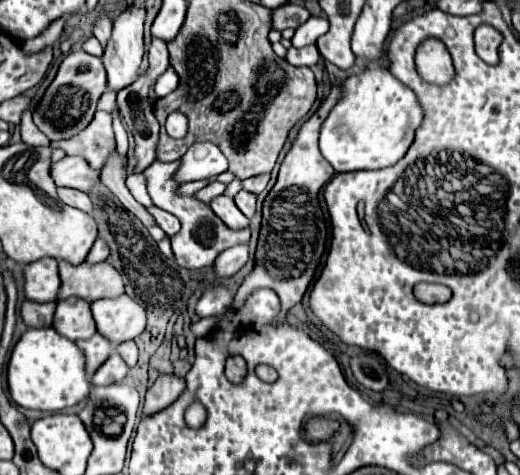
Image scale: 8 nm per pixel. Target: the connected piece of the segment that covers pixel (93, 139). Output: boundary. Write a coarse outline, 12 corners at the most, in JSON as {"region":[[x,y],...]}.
{"region":[[96,111],[86,131],[52,141],[66,155],[104,167],[116,147],[112,115]]}

